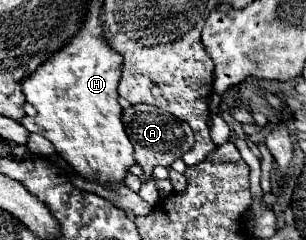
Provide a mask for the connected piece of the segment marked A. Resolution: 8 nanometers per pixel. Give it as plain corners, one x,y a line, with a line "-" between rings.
148,104
130,106
122,114
122,122
124,122
126,134
134,146
134,160
144,170
142,182
150,180
154,166
168,168
176,158
186,154
194,144
194,132
190,130
190,126
184,124
182,120
174,118
172,114
164,112
162,108
156,108
156,106
148,106

